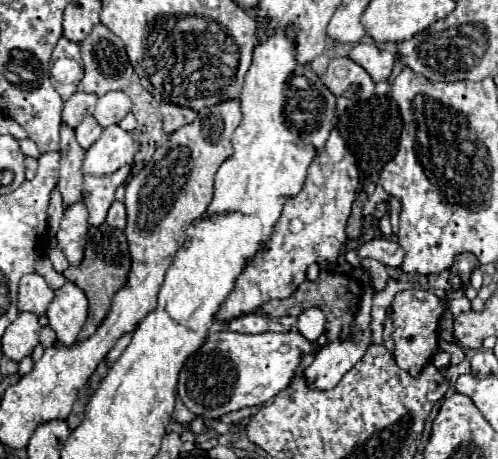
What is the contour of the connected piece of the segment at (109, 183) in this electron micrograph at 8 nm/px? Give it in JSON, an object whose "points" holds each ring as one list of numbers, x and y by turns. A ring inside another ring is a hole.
{"points":[[125,165,115,173,101,177,89,175,89,225,99,227,105,221,107,209,115,201,115,189,127,181,131,167,133,165]]}

